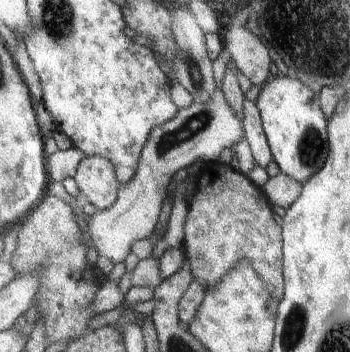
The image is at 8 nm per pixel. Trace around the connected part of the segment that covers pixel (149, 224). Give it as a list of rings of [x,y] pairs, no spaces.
[[[217,88],[207,102],[194,100],[188,108],[180,110],[173,121],[157,126],[145,146],[136,179],[120,186],[118,200],[112,208],[97,210],[89,217],[84,233],[85,244],[107,256],[113,264],[124,265],[132,252],[132,245],[137,240],[148,240],[155,232],[174,173],[187,170],[198,161],[203,161],[205,165],[220,162],[220,154],[225,148],[235,148],[246,138],[243,121],[234,114],[222,88]]]

